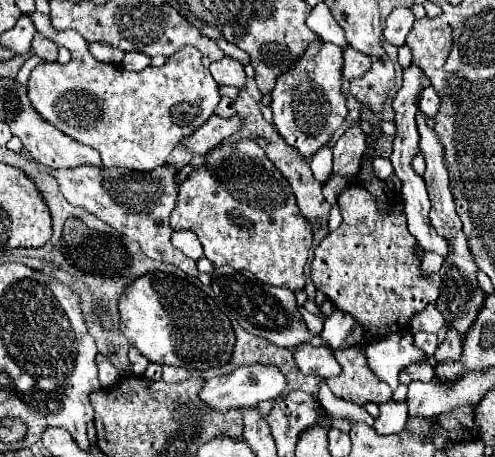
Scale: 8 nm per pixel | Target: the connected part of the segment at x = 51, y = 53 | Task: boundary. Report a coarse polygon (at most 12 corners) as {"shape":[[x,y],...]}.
{"shape":[[36,31],[32,55],[56,61],[58,45]]}

